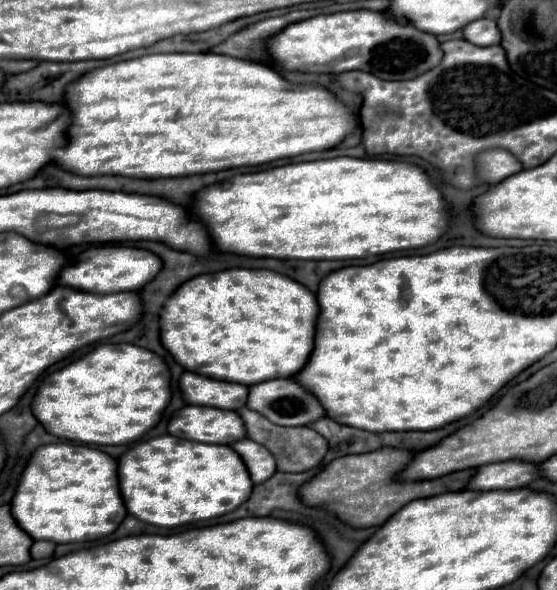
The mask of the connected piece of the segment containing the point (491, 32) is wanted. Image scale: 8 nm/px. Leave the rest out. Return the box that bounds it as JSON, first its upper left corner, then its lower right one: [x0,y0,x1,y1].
[462,19,502,47]

